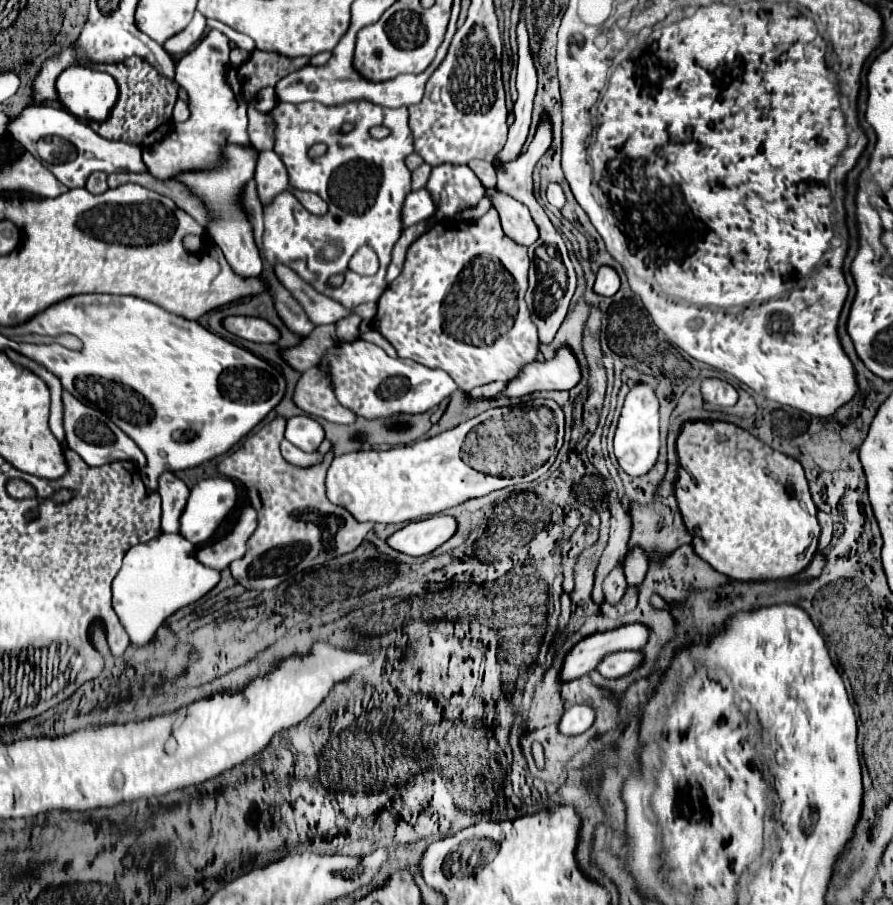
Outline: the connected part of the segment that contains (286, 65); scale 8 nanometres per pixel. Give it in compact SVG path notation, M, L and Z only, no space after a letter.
M254 51L250 59L242 65L242 87L244 79L258 79L258 91L264 87L274 87L282 77L308 65L308 57L282 57L278 53Z

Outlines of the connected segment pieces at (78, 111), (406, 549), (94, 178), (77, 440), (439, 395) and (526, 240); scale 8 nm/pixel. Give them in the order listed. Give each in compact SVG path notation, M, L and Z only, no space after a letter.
M72 65L66 67L58 79L56 79L56 93L58 101L66 111L70 111L78 119L86 121L106 121L114 103L118 101L118 85L110 73L92 69L92 67L82 67L82 65Z
M434 515L416 523L408 523L400 531L392 533L386 543L398 553L406 553L412 557L428 555L444 541L448 541L456 533L456 527L458 525L454 517Z
M92 173L88 177L88 183L86 183L86 189L90 189L90 193L104 193L108 189L106 185L106 173Z
M68 391L62 393L62 401L64 401L64 429L66 429L66 443L72 451L76 451L88 465L92 467L100 467L112 461L132 461L138 467L146 465L146 457L144 453L138 449L138 445L126 435L116 435L108 423L100 421L98 411L86 407L84 403L80 403L78 399L74 399Z
M364 339L340 343L322 355L328 363L332 389L340 405L364 419L392 417L398 413L424 413L456 391L456 383L442 369L430 369L412 359L388 357L384 349Z
M496 187L486 189L486 195L492 201L492 207L498 211L502 229L510 239L514 239L516 243L526 245L526 247L538 239L538 227L532 221L526 205L522 205L514 197L498 191Z

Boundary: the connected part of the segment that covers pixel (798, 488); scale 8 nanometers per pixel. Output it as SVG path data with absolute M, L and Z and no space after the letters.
M698 419L680 427L676 439L678 479L674 493L684 525L692 535L694 551L718 573L740 579L768 579L790 577L806 569L818 549L820 525L816 519L816 505L808 491L808 481L800 461L774 451L746 429L722 419Z

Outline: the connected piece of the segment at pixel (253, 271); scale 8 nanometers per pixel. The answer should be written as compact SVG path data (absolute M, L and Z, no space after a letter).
M230 145L226 147L226 165L222 169L202 171L202 173L182 173L178 177L208 205L210 213L214 215L214 221L206 231L208 235L212 235L212 241L222 249L232 271L244 279L258 277L262 271L262 259L258 255L258 247L252 237L252 225L246 219L246 213L242 213L240 201L238 201L238 193L242 191L242 185L254 177L256 157L258 157L258 151L250 151L250 147Z

